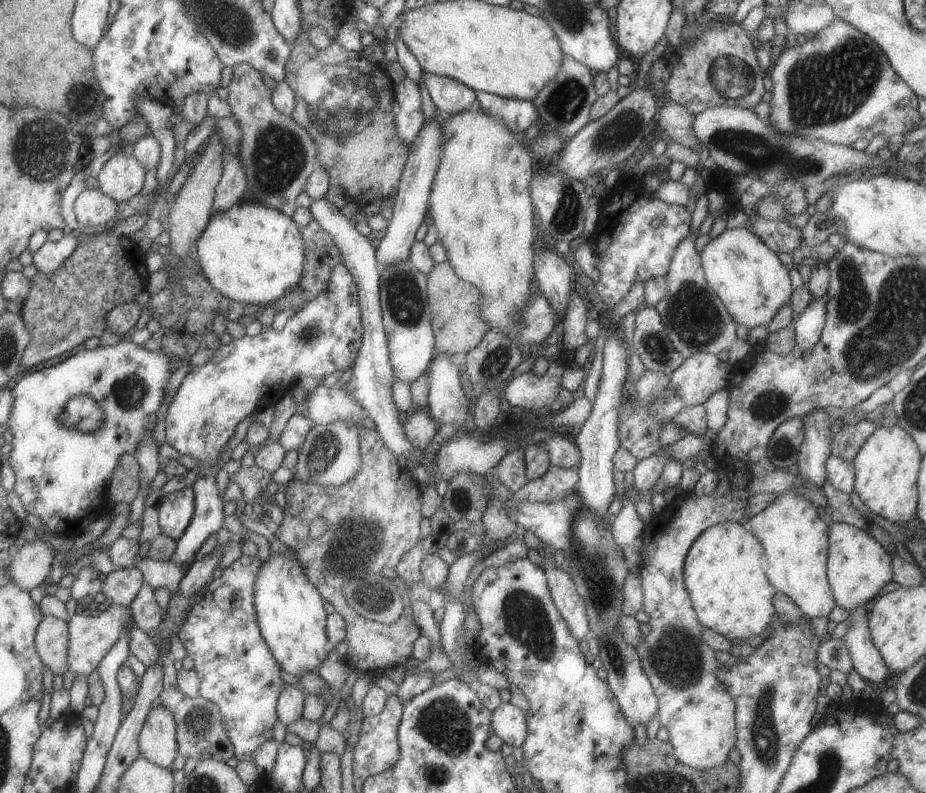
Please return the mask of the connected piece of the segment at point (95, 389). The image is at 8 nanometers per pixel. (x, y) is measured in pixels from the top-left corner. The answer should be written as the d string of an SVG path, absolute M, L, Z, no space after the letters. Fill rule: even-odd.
M128 339L111 346L84 349L55 366L28 373L12 385L8 428L13 438L8 461L15 476L13 490L27 514L37 516L45 525L41 532L51 530L58 536L77 536L91 522L101 520L107 514L111 473L116 469L120 456L135 454L140 440L152 432L165 384L172 373L169 362L170 355L161 354L160 350L148 351ZM77 395L91 397L103 411L99 428L93 432L68 428L59 420L64 404Z

